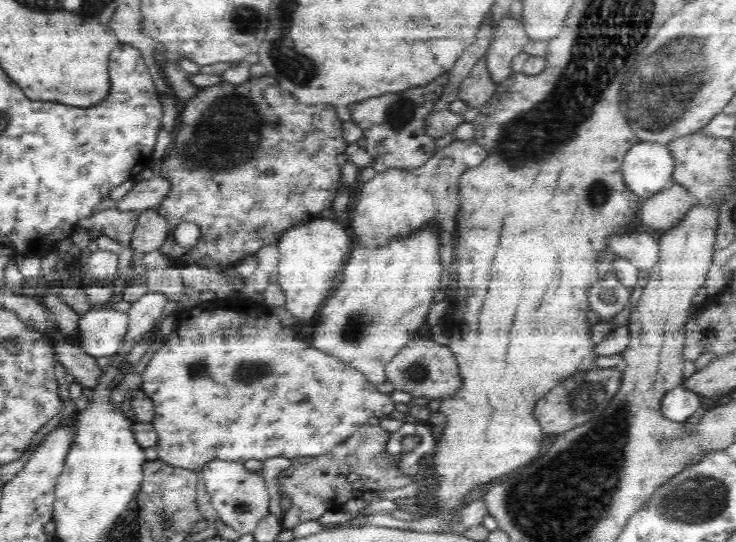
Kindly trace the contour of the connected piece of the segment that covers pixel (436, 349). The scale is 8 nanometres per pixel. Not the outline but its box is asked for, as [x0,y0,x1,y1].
[385,333,462,400]

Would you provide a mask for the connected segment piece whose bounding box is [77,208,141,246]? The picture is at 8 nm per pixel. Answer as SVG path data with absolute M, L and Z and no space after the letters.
M114 208L106 209L77 226L93 235L107 236L127 246L132 240L133 231L136 230L137 216L140 213L140 210L120 212Z

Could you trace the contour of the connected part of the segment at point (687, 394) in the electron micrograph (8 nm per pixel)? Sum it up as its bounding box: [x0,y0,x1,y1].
[661,384,700,424]

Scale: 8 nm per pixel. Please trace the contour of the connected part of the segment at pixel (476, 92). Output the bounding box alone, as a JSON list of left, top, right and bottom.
[459,58,497,109]

